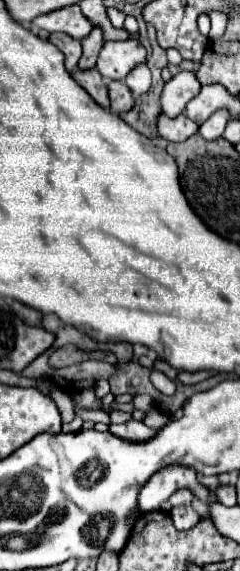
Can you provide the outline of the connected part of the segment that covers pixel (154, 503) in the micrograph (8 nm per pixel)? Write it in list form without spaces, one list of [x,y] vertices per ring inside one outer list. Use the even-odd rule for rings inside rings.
[[[171,465],[155,475],[149,477],[147,485],[143,485],[139,493],[139,507],[141,511],[157,511],[163,501],[167,501],[177,489],[191,489],[195,497],[209,499],[209,489],[201,487],[197,483],[197,475],[193,469],[187,469],[183,465]]]

